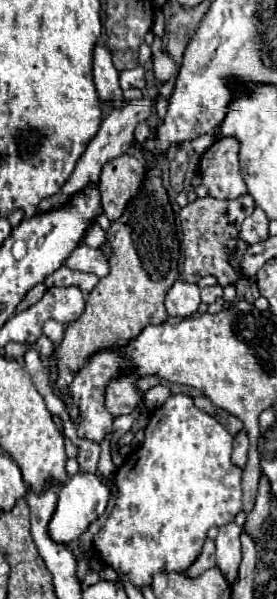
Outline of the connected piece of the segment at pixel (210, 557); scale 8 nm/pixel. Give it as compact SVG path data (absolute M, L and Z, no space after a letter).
M206 539L204 547L202 547L202 553L198 555L198 559L188 569L188 575L198 577L200 573L204 573L206 569L212 569L212 567L216 567L216 547L214 547L212 539Z

